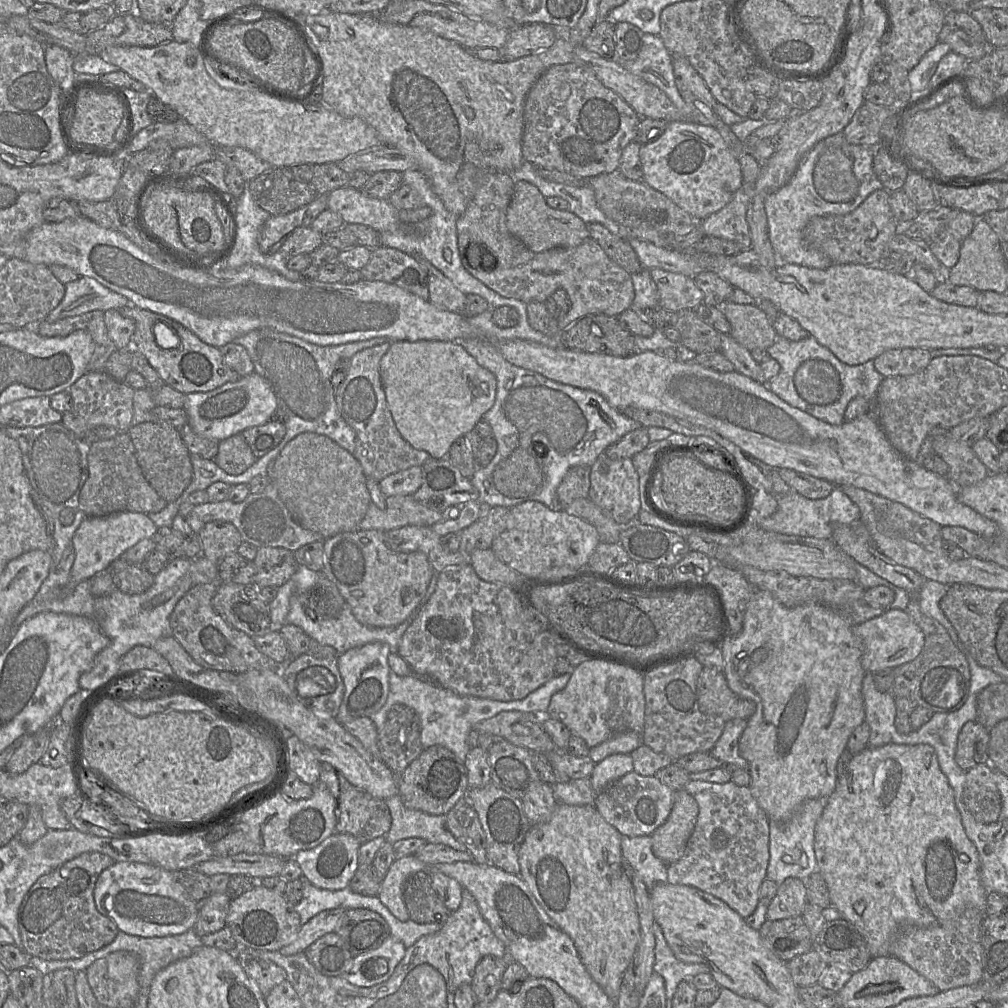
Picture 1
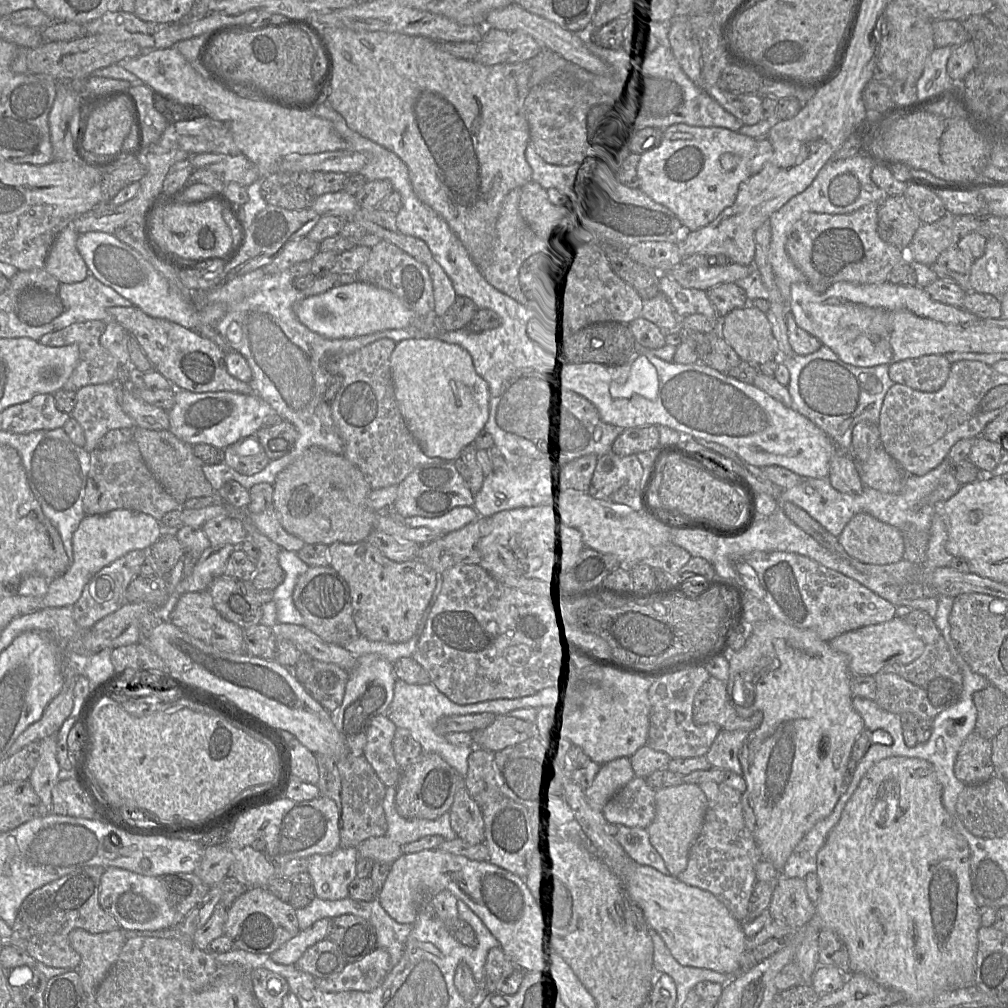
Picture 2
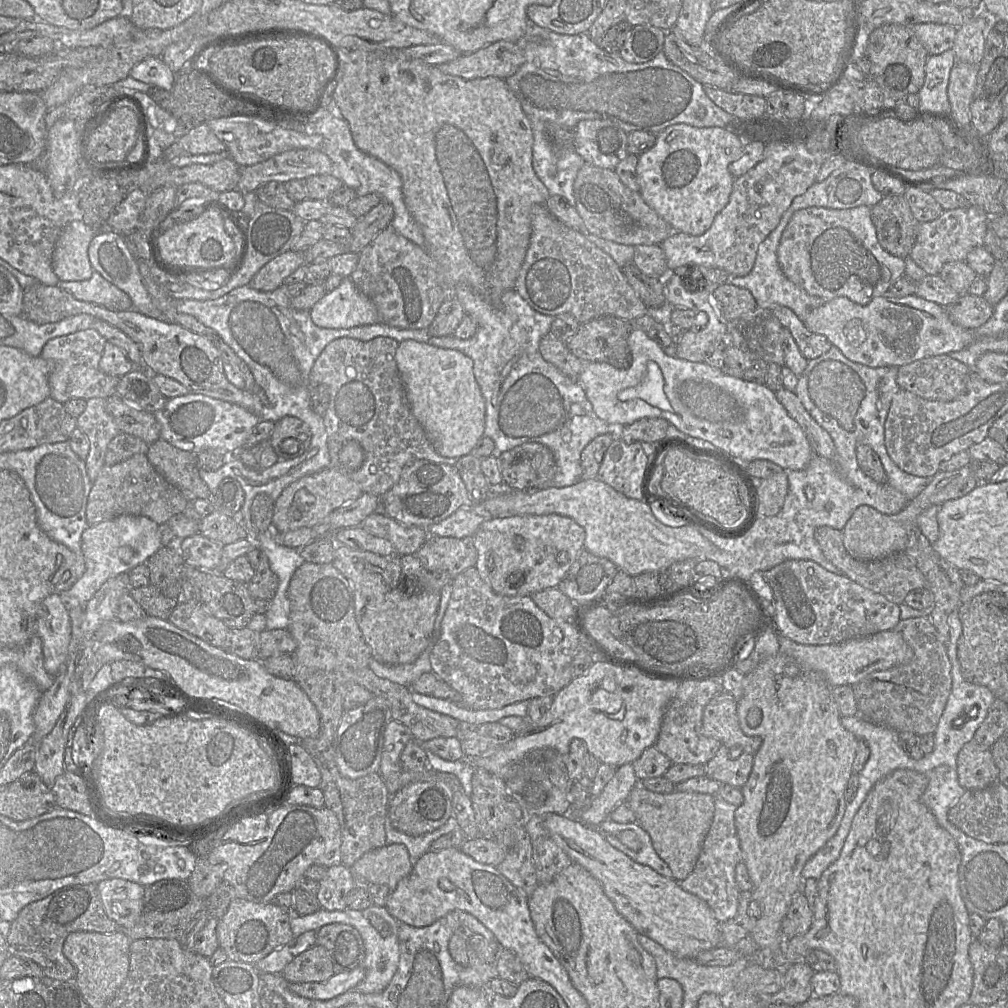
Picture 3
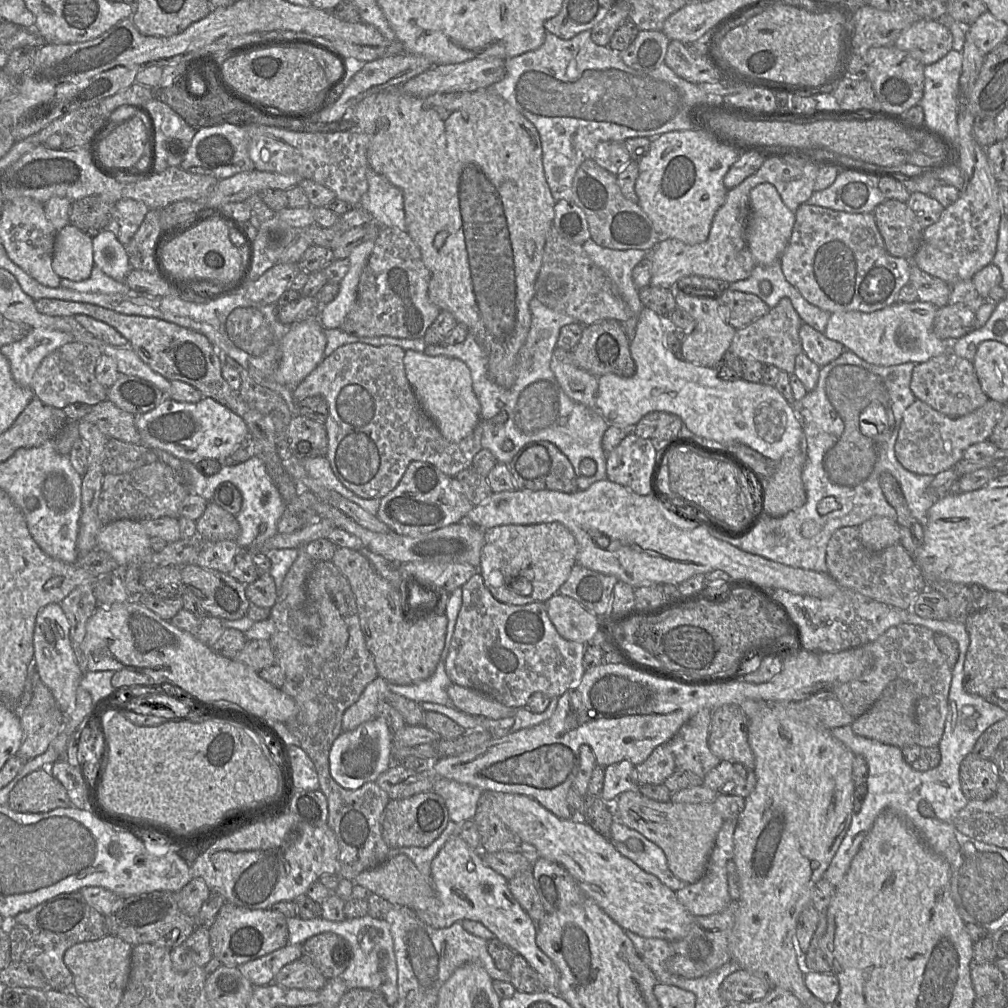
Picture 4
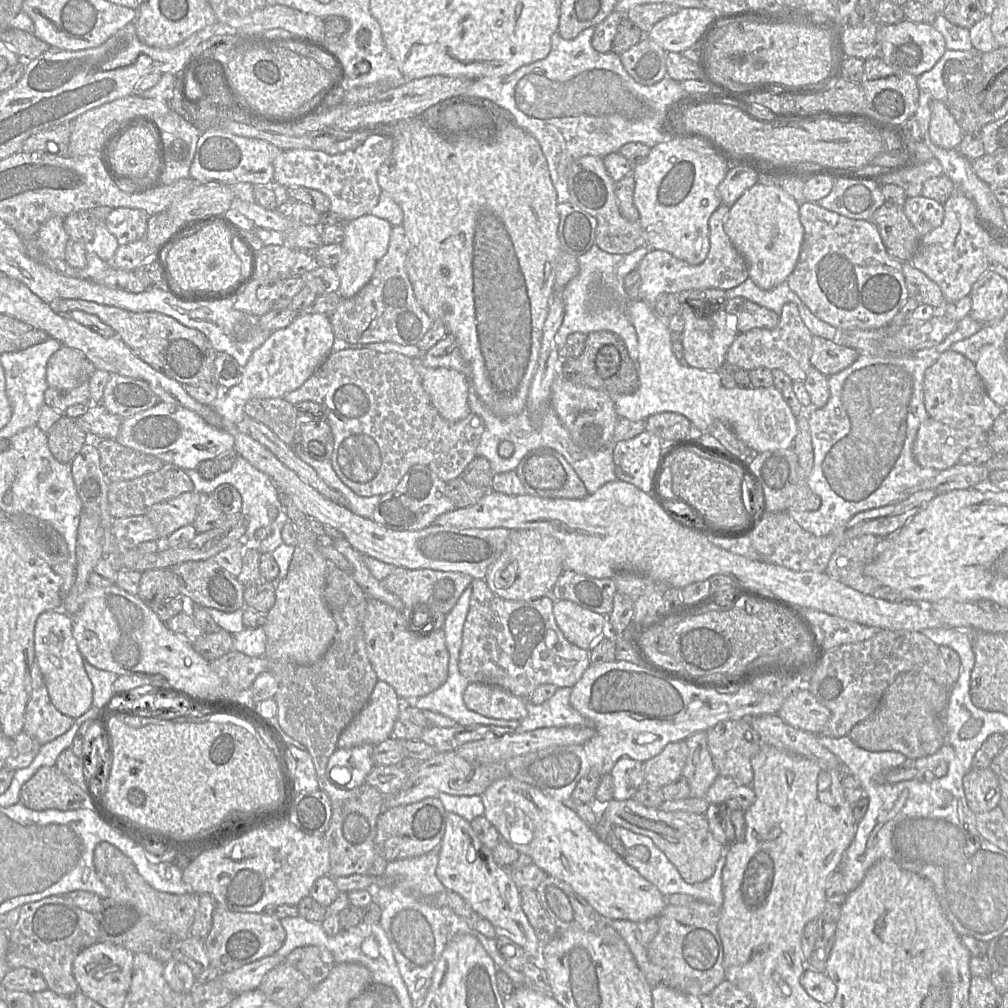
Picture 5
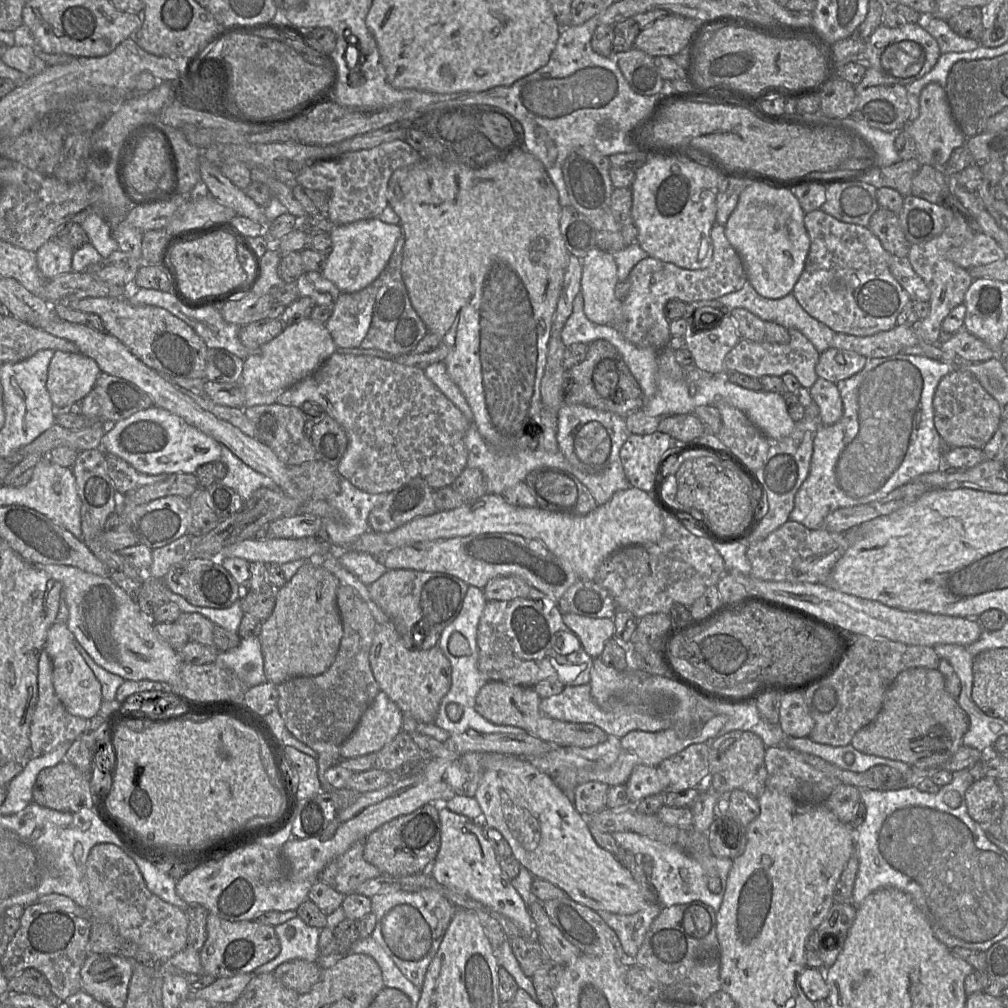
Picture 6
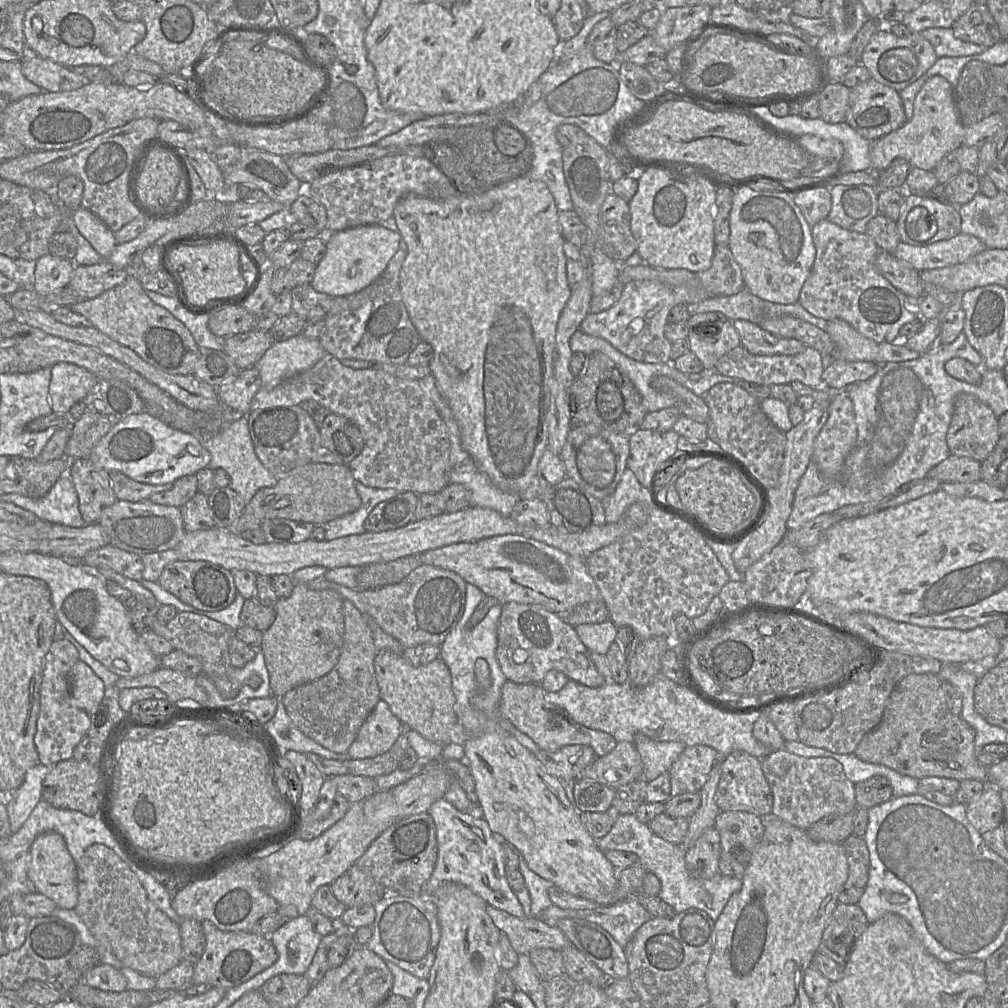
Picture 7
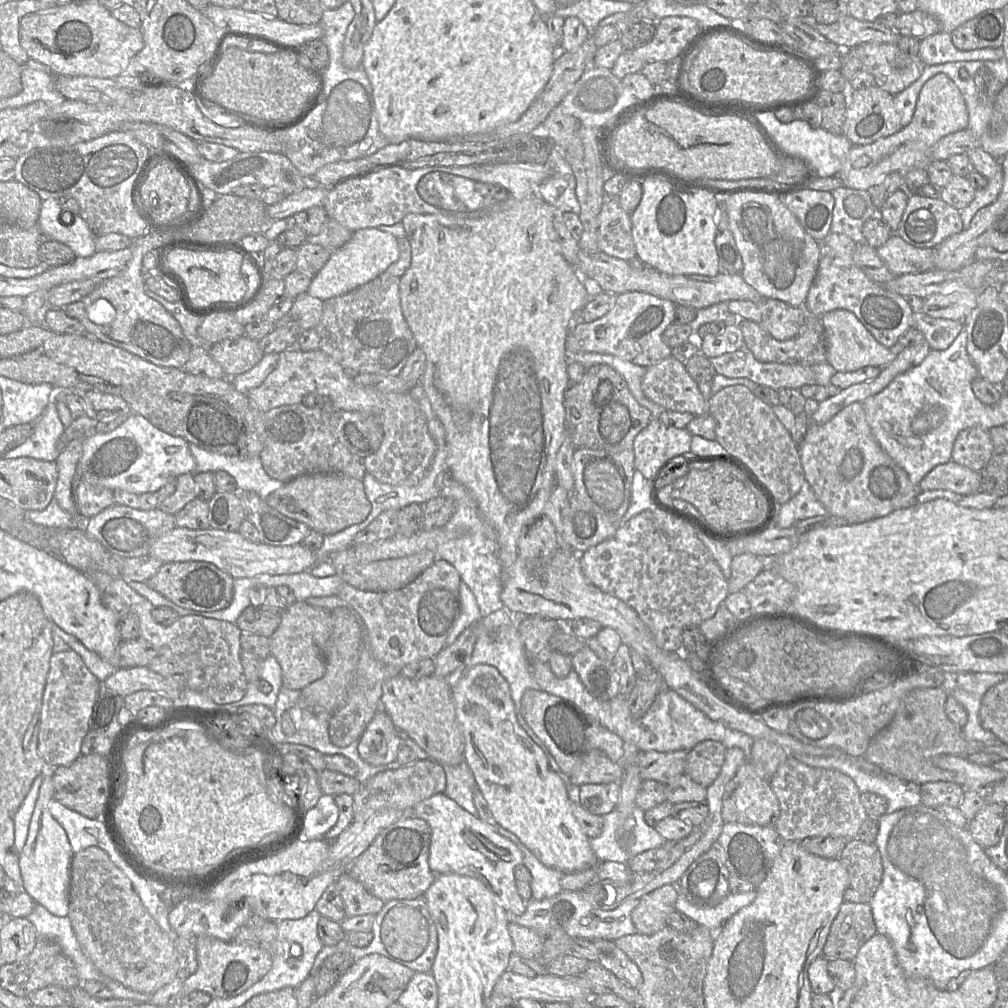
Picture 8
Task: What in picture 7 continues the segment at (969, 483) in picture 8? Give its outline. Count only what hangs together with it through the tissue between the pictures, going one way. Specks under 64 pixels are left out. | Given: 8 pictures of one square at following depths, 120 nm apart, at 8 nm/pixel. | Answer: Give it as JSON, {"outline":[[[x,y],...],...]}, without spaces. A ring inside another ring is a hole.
{"outline":[[[950,454],[932,468],[926,477],[936,479],[940,483],[975,482],[981,479],[981,462]]]}

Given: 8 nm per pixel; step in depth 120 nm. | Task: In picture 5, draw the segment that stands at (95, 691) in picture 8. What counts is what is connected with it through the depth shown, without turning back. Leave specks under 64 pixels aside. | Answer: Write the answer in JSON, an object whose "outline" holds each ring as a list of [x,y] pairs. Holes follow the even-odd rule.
{"outline":[[[36,660],[31,668],[31,697],[26,707],[23,731],[44,745],[67,732],[75,719],[61,713],[51,702]]]}

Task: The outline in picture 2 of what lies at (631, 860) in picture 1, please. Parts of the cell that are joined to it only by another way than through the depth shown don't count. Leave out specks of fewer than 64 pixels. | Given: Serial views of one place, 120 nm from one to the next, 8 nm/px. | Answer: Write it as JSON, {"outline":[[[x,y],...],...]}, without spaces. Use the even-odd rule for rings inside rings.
{"outline":[[[622,824],[618,826],[621,830],[614,838],[633,861],[641,865],[651,866],[663,874],[670,875],[662,857],[652,846],[646,828]]]}

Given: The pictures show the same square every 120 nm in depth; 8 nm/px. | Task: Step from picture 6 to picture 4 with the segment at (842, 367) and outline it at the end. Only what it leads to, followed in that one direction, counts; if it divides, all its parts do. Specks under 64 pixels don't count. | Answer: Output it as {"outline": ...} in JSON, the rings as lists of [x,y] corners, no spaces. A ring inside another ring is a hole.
{"outline":[[[805,323],[799,329],[799,336],[804,353],[820,367],[834,361],[846,350],[841,343],[827,338]]]}

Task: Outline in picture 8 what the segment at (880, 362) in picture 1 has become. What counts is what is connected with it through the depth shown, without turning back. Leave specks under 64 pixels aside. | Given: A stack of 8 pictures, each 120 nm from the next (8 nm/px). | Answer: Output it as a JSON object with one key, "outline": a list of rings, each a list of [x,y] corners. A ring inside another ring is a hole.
{"outline":[[[974,426],[960,431],[957,435],[952,460],[980,473],[993,452],[994,445],[989,430]]]}

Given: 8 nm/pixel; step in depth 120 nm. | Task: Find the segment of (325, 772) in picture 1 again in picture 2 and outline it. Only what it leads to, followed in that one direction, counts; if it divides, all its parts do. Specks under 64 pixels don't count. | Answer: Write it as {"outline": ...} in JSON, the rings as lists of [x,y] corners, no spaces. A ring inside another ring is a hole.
{"outline":[[[315,754],[320,795],[333,800],[339,809],[340,847],[357,848],[363,841],[385,836],[388,829],[384,813],[385,785],[362,756],[348,755],[336,762],[326,755]]]}

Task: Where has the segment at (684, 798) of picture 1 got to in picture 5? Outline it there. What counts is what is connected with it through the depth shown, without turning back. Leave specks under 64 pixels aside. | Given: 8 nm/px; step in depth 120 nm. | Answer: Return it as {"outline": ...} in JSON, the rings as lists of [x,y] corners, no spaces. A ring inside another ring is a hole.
{"outline":[[[611,800],[599,807],[601,816],[613,826],[620,826],[634,833],[649,837],[663,851],[687,883],[703,883],[715,872],[717,862],[724,853],[721,845],[709,830],[705,814],[686,811],[665,812],[628,800]]]}

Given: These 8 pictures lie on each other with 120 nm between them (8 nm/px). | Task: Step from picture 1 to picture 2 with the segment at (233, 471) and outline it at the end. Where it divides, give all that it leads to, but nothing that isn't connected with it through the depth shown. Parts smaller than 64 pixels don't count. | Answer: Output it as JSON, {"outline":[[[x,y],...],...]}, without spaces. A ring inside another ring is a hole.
{"outline":[[[255,434],[229,445],[222,454],[225,464],[246,476],[262,471],[270,462]]]}

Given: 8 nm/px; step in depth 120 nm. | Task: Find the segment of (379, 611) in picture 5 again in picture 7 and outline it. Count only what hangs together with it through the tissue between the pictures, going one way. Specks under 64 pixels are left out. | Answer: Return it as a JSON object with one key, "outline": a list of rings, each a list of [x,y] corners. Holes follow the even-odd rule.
{"outline":[[[380,650],[374,659],[380,699],[390,707],[392,713],[425,739],[442,745],[450,744],[449,730],[457,721],[455,696],[449,668],[439,657],[428,665],[415,667],[402,655],[389,650]]]}

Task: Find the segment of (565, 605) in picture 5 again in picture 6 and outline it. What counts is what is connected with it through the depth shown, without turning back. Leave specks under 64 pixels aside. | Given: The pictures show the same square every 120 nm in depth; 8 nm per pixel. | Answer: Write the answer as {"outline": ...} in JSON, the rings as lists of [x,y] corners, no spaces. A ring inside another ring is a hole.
{"outline":[[[578,614],[562,615],[564,624],[578,637],[583,649],[594,660],[600,659],[605,644],[614,637],[611,618],[589,618]]]}

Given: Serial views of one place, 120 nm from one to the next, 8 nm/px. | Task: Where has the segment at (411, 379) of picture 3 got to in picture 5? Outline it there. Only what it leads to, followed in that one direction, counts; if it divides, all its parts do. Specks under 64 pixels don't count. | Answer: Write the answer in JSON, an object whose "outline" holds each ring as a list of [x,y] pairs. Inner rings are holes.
{"outline":[[[421,359],[412,361],[424,390],[443,418],[455,422],[471,413],[468,404],[469,378],[465,374],[449,368],[426,367]]]}

